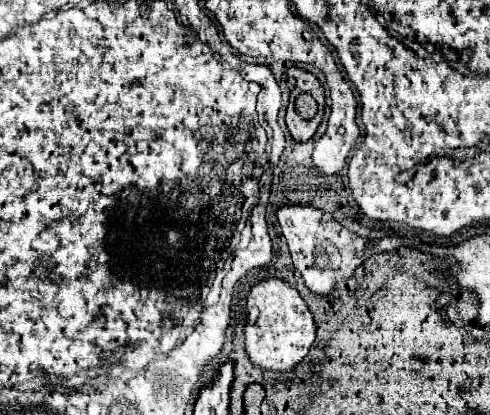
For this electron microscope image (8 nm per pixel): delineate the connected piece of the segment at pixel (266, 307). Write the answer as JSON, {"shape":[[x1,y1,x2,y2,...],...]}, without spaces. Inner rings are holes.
{"shape":[[265,280,257,284,249,298,247,306,259,308,259,320,253,326,245,328,245,352,247,358,261,370,269,372,287,372,293,370,309,352,309,346,315,340,313,316,299,296,299,292,283,280]]}

